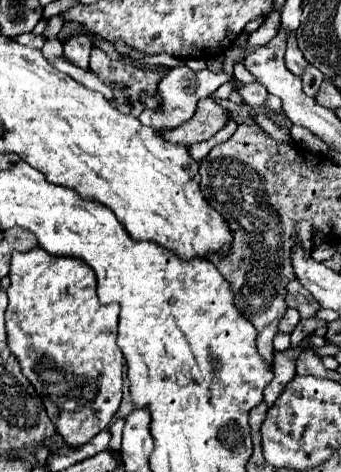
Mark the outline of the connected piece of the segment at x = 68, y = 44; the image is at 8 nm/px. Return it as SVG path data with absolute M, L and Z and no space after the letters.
M72 36L64 42L64 56L80 68L88 68L90 48L92 48L92 42L88 36Z

